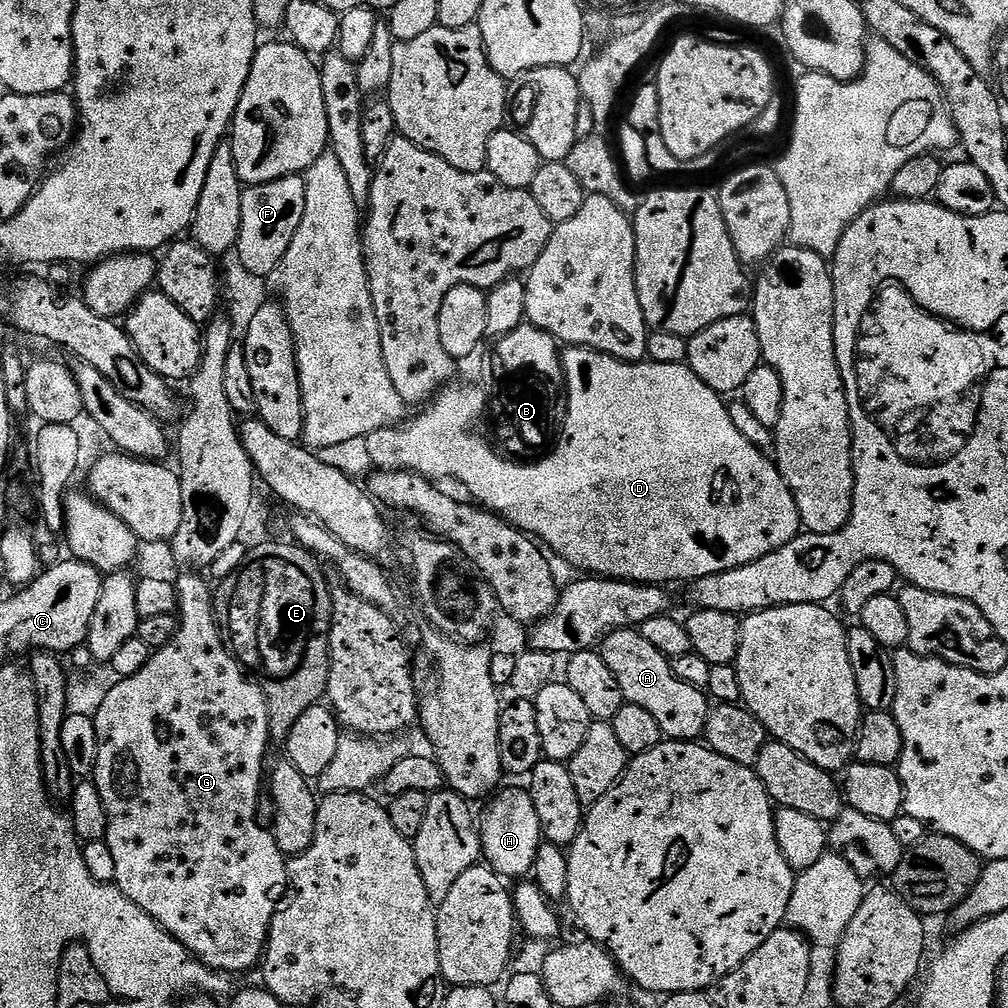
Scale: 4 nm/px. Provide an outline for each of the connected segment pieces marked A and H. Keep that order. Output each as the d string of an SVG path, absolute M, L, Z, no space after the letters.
M623 628L610 633L598 651L606 666L614 670L614 678L618 678L618 686L622 686L625 701L654 714L661 733L667 739L696 742L703 737L710 711L709 697L701 689L676 679L672 673L672 661L652 643L646 642L639 630Z
M506 786L488 803L490 804L478 824L481 855L485 863L503 879L523 879L531 873L533 864L537 860L537 852L544 840L532 795L527 789Z

